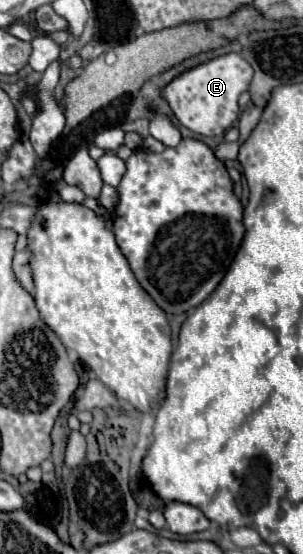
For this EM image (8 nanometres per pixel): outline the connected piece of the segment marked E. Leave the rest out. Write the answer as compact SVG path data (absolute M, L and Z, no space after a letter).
M225 53L221 57L213 57L197 67L191 67L183 73L179 73L177 77L173 77L165 87L161 87L161 97L169 103L173 115L177 117L177 121L187 127L189 131L197 133L197 135L223 135L231 125L233 121L237 119L239 115L239 95L243 91L247 91L249 83L251 83L251 77L253 77L253 71L251 71L251 65L249 63L243 63L243 59L237 55L237 53Z

